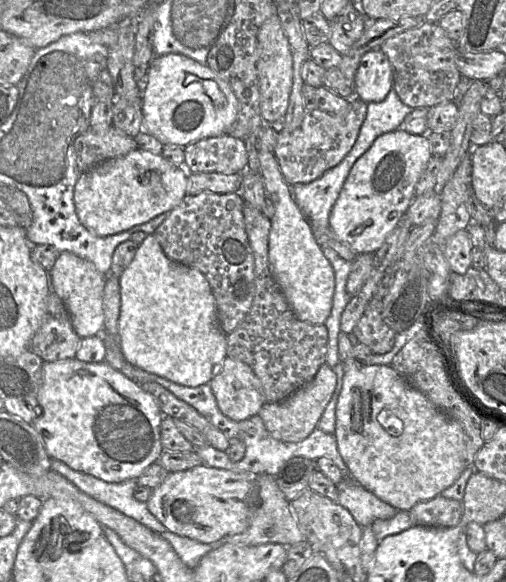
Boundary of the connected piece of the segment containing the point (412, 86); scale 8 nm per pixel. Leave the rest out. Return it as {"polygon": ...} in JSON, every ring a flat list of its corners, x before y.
{"polygon":[[425,22,387,39,379,49,388,57,394,72,393,89,411,108,432,107,458,99,457,86,462,75,455,57,457,42,448,37,438,23]]}

